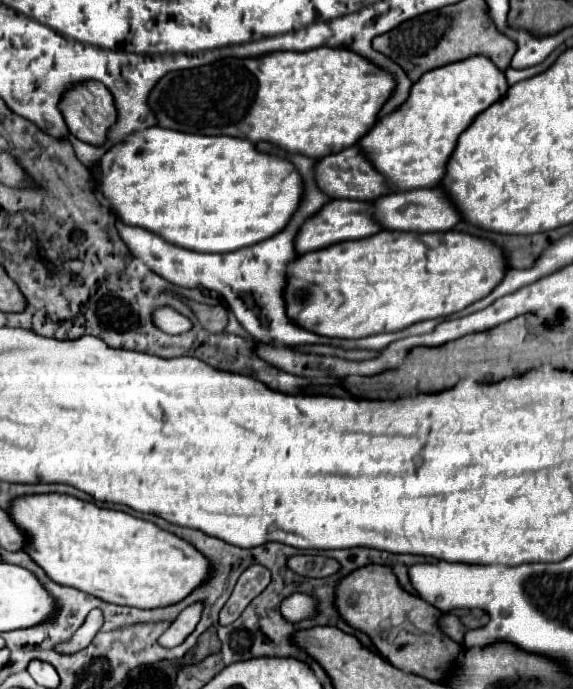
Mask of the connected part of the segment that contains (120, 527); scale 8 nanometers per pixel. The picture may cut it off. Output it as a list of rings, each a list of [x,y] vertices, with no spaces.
[[[35,494],[13,500],[9,514],[17,518],[17,526],[25,526],[29,534],[29,546],[25,552],[53,578],[57,584],[79,588],[95,598],[111,604],[133,608],[163,608],[181,602],[195,588],[205,584],[211,574],[211,562],[195,550],[195,546],[167,530],[161,530],[149,520],[135,518],[131,514],[99,508],[91,502],[83,502],[65,494]]]

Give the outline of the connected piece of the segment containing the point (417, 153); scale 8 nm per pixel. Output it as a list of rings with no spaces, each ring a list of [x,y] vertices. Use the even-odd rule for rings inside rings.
[[[471,56],[429,70],[413,84],[407,102],[397,112],[379,120],[373,132],[361,138],[359,148],[397,190],[437,186],[445,178],[445,168],[457,146],[459,134],[469,128],[477,114],[495,104],[507,88],[503,70],[493,66],[485,56]]]

